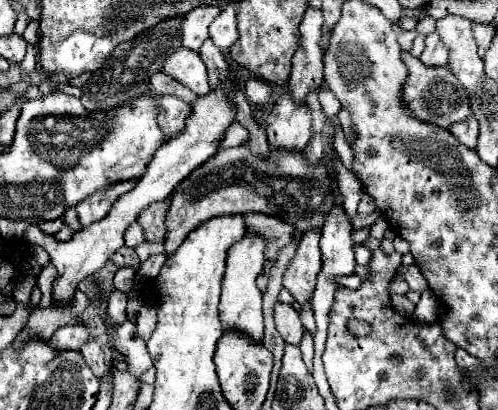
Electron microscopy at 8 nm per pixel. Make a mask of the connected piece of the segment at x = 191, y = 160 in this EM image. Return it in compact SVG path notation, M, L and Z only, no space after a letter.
M230 68L228 70L228 80L226 82L218 82L218 86L208 92L206 96L198 96L192 104L190 104L190 114L186 116L186 124L184 130L178 132L174 138L170 138L166 144L162 144L158 148L158 152L154 154L152 162L148 164L144 176L134 184L134 188L126 194L122 194L110 208L108 216L74 232L72 240L68 242L58 242L52 236L44 234L38 226L30 226L24 232L24 240L28 244L40 244L48 254L52 264L58 270L58 278L52 286L54 296L58 296L58 300L68 300L74 292L74 288L78 286L80 280L84 280L86 276L94 274L96 270L100 270L110 256L124 246L124 232L126 228L138 220L140 212L144 208L148 208L154 202L166 200L168 194L174 190L174 186L186 178L196 166L204 164L210 156L214 156L220 148L220 142L224 138L226 128L236 120L236 104L232 102L232 98L236 96L236 92L240 90L238 84L238 76L236 72Z

